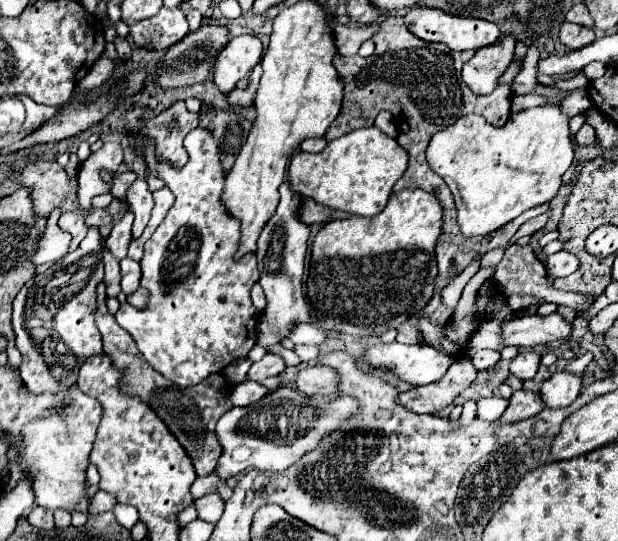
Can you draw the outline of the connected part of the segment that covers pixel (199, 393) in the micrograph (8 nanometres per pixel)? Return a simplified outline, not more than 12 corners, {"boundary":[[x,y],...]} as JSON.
{"boundary":[[97,289],[103,351],[191,457],[215,471],[215,423],[233,407],[221,373],[179,389],[143,361]]}

